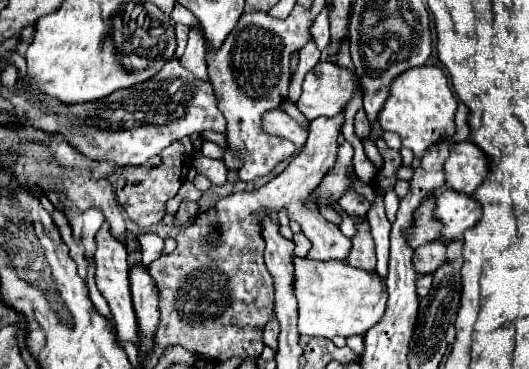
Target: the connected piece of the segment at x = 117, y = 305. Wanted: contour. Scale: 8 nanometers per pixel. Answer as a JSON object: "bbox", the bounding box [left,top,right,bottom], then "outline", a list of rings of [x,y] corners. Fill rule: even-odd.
{"bbox":[94,222,138,346],"outline":[[[104,222],[102,228],[96,232],[96,244],[98,250],[94,254],[94,262],[96,262],[96,286],[100,290],[100,294],[106,298],[112,314],[114,314],[114,322],[116,322],[116,334],[120,340],[130,340],[132,344],[138,346],[138,324],[136,324],[136,314],[134,314],[134,306],[132,306],[132,294],[130,294],[130,280],[128,280],[128,252],[126,246],[116,240],[114,236],[110,236],[110,226]]]}

